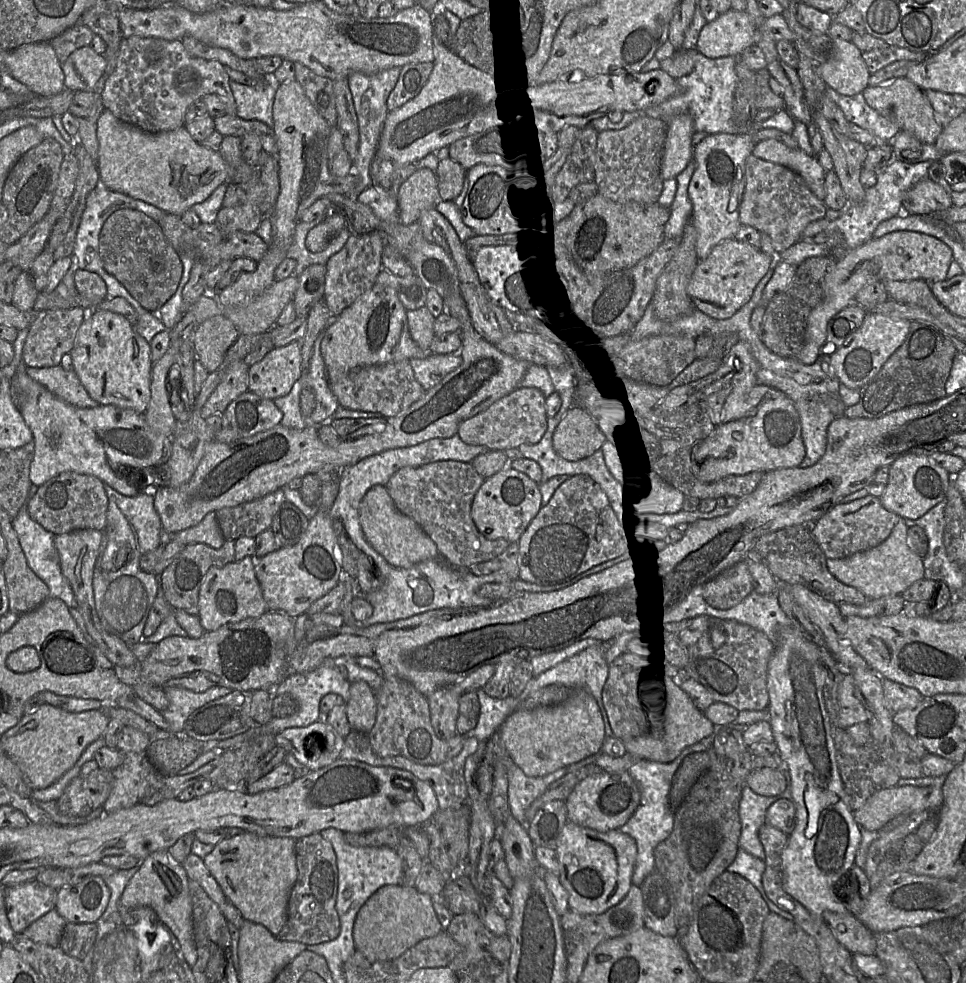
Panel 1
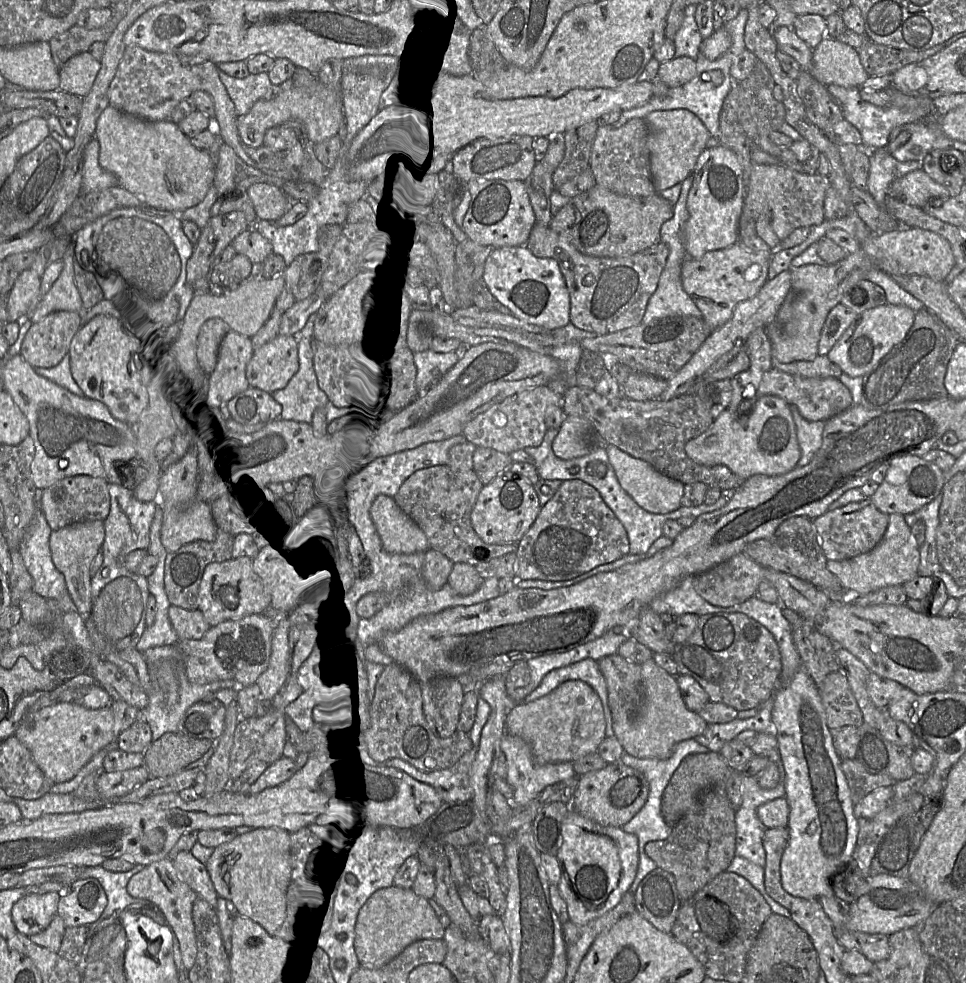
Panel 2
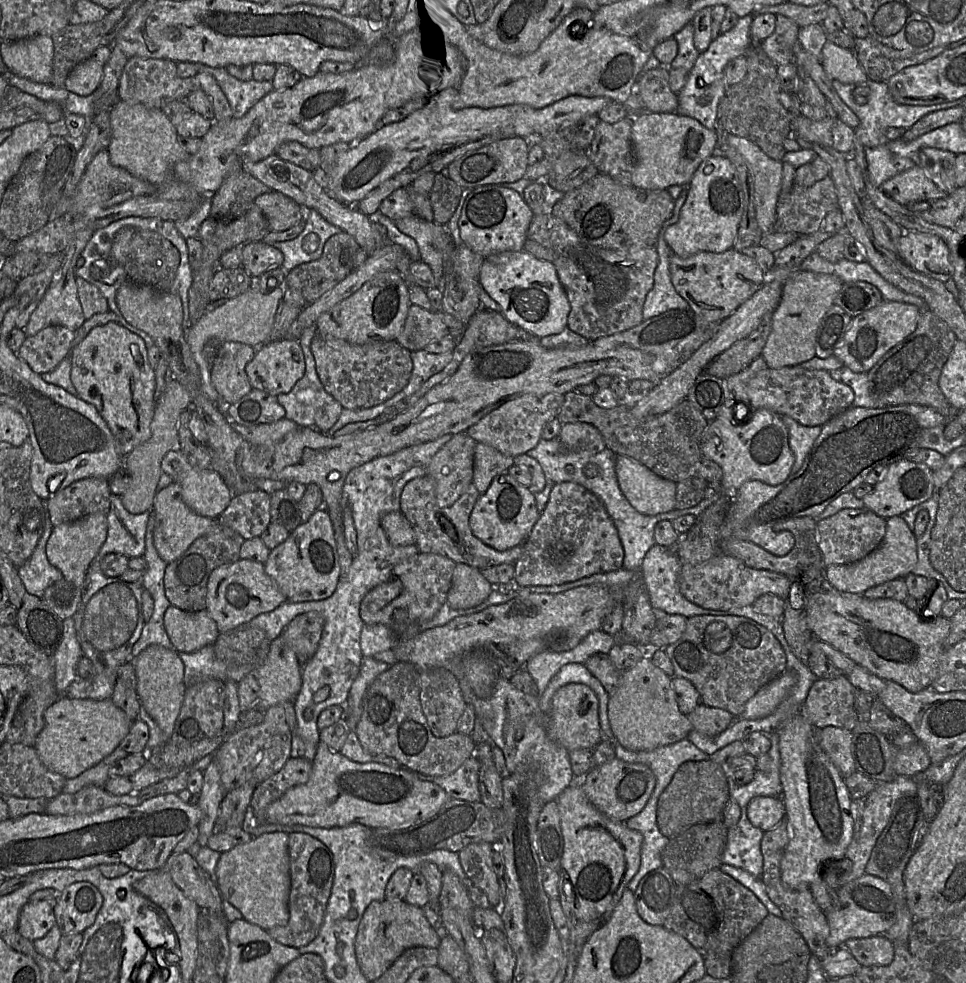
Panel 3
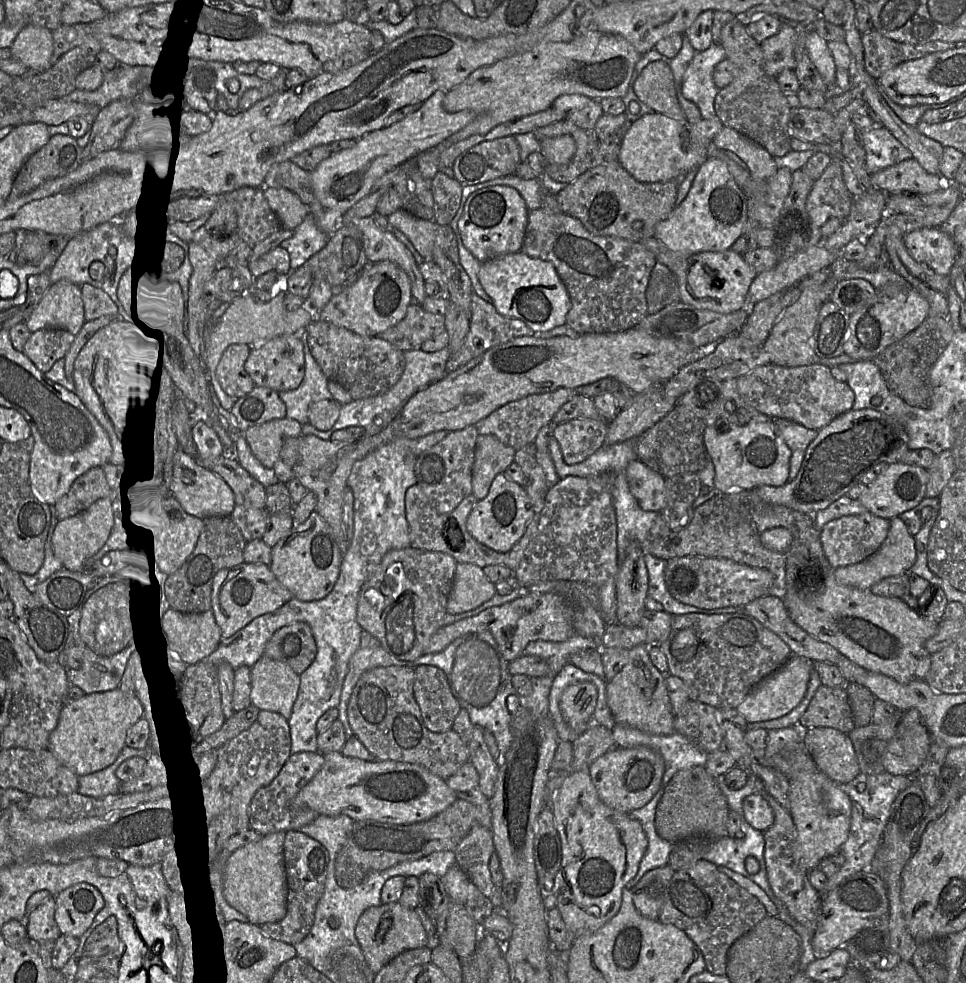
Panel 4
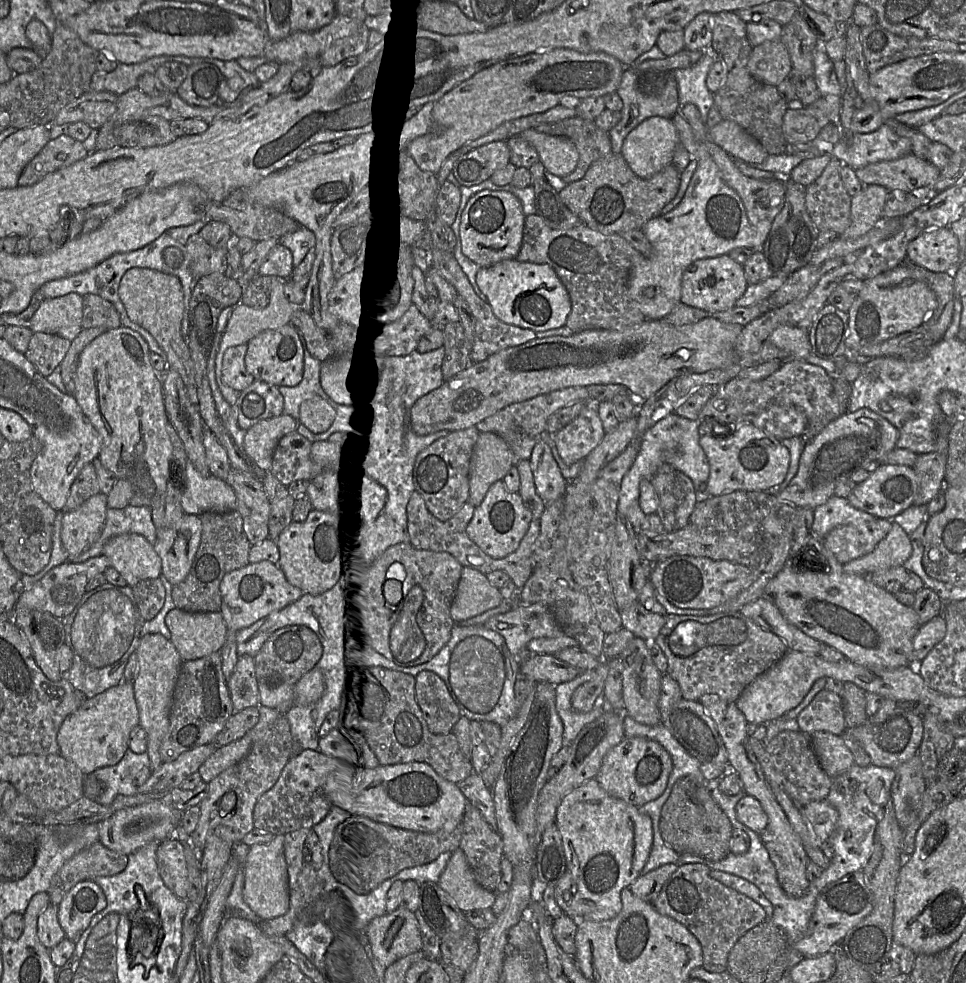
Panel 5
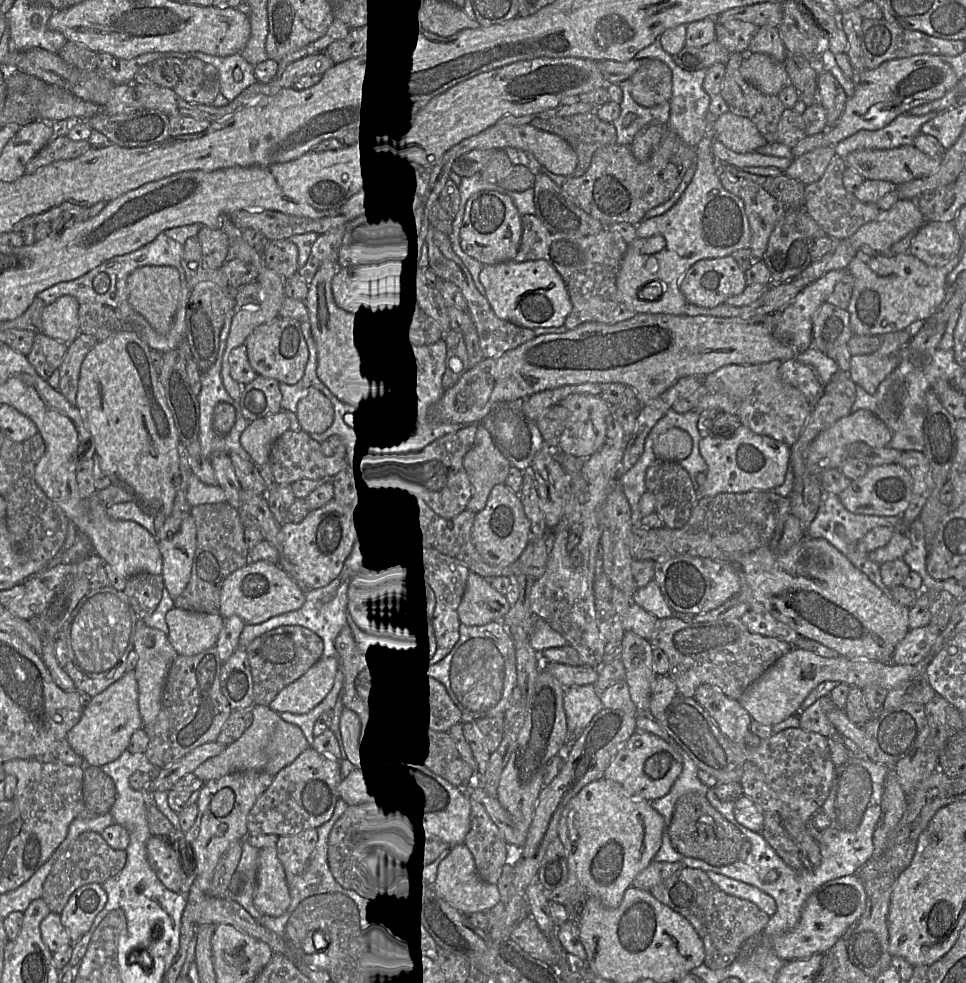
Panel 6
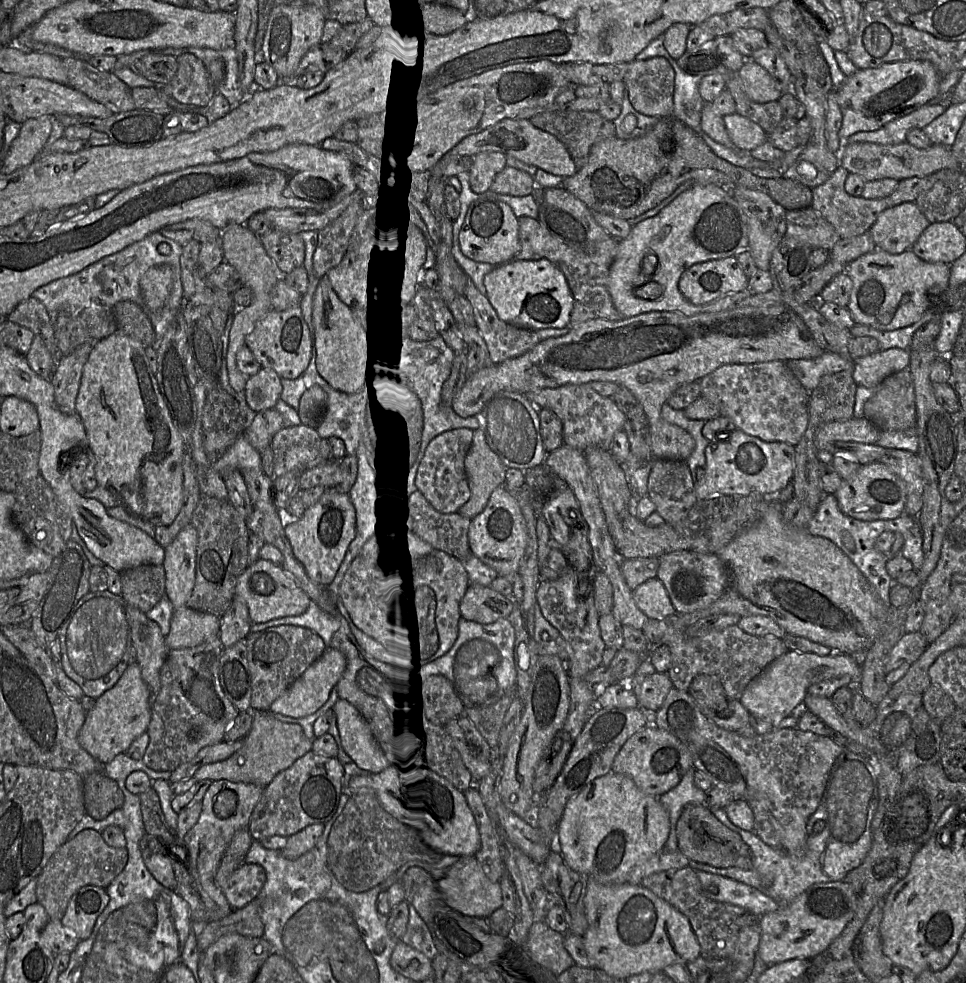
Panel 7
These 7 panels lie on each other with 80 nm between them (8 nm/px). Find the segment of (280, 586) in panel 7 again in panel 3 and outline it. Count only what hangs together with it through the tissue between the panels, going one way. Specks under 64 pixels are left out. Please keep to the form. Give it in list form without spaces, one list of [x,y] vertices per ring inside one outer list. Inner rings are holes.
[[[239,559],[212,571],[207,583],[205,610],[215,621],[219,632],[225,633],[263,613],[275,610],[286,601],[284,594],[265,572],[263,563]]]

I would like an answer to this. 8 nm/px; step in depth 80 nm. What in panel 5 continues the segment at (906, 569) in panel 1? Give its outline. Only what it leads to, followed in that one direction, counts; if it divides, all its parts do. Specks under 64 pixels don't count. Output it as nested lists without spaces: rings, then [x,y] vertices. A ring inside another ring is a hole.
[[[892,521],[892,528],[888,535],[878,543],[869,554],[853,559],[843,565],[846,573],[869,576],[879,570],[901,566],[912,553],[909,535],[896,522]]]

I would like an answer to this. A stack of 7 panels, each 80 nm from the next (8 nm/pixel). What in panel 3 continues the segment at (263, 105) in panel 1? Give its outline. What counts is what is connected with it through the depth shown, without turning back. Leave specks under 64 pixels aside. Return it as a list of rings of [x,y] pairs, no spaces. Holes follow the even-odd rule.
[[[197,63],[201,72],[213,76],[230,104],[233,116],[245,115],[261,98],[273,91],[270,81],[239,80],[228,73],[225,67],[211,67]]]

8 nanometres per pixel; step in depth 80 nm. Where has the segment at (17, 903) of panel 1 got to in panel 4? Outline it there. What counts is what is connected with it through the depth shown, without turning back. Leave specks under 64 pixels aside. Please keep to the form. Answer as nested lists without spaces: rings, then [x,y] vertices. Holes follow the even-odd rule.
[[[50,896],[27,915],[24,924],[33,943],[55,942],[61,935],[55,922],[55,897]]]

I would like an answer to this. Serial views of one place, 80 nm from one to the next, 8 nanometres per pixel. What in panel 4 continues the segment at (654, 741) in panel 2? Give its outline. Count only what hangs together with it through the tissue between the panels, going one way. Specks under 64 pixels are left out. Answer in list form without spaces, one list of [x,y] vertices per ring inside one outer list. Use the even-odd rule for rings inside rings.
[[[638,645],[629,649],[629,658],[622,670],[606,683],[607,705],[616,723],[626,724],[654,735],[670,735],[674,730],[672,706],[662,674],[651,662],[649,647]]]

